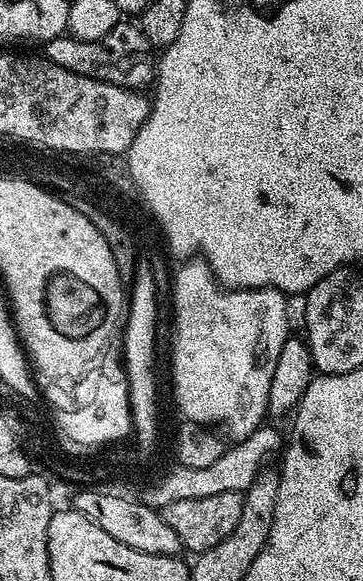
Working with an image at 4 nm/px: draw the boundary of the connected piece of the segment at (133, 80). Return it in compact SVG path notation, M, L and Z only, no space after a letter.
M136 22L117 23L111 33L95 41L75 39L68 33L60 35L44 44L43 55L71 73L79 73L83 77L91 77L95 81L119 85L132 91L145 89L145 86L148 83L150 86L155 79L155 48L149 44Z

